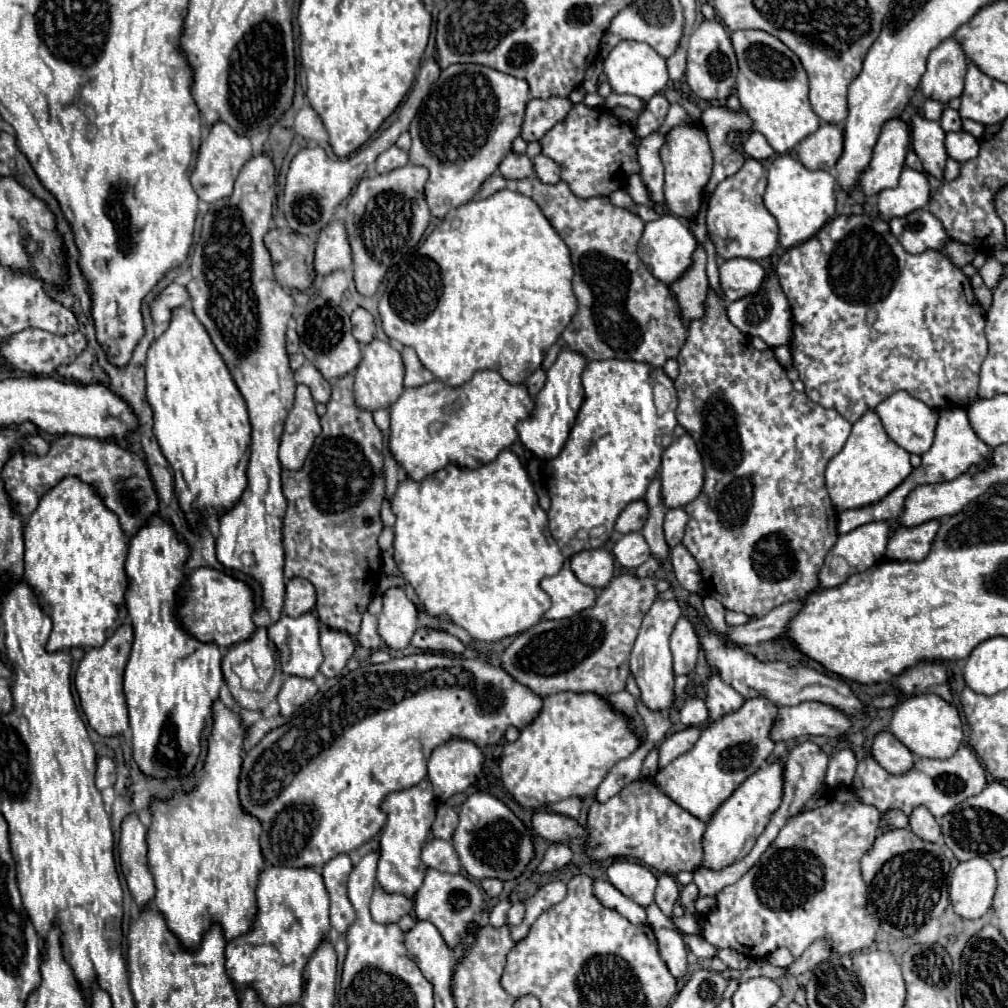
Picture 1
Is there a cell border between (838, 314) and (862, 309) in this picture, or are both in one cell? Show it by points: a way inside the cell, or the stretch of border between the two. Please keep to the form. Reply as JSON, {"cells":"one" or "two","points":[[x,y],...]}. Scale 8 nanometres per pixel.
{"cells":"one","points":[[850,311]]}

